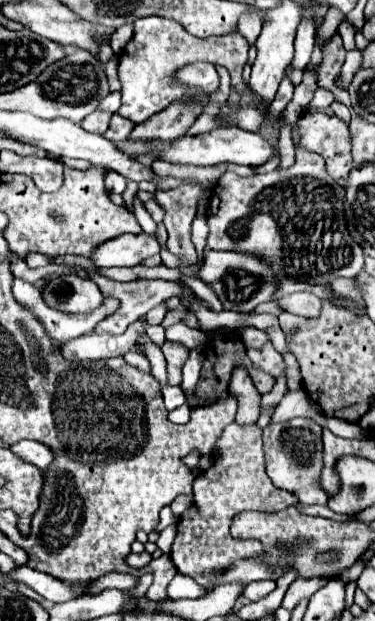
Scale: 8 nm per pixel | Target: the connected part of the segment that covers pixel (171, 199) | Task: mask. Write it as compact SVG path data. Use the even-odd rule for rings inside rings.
M178 185L170 191L156 191L156 201L164 209L164 225L168 229L166 249L188 265L196 265L196 251L190 241L190 225L196 217L198 199L206 197L200 187Z

